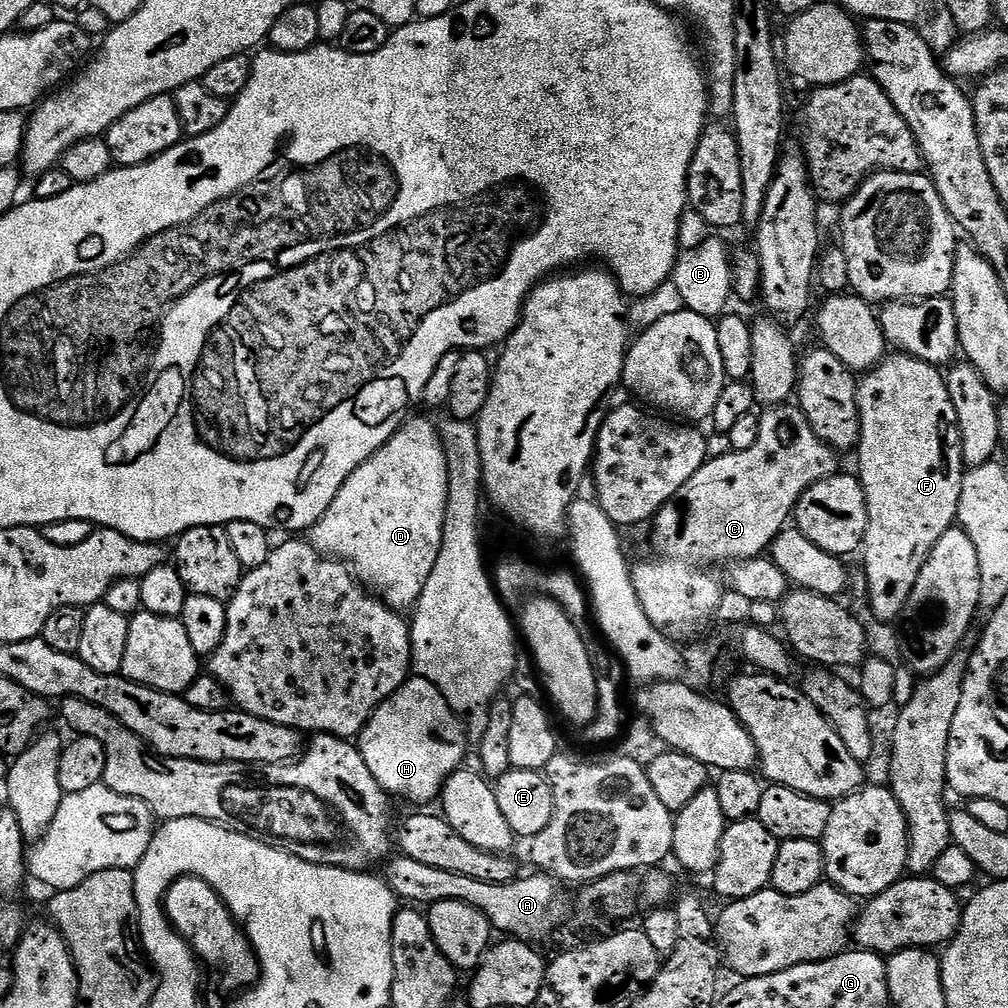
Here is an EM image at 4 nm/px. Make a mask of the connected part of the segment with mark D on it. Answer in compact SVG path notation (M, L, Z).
M420 416L414 417L413 420L405 419L400 427L396 429L396 433L376 453L370 458L366 458L366 462L362 462L362 466L358 466L358 470L354 470L354 474L350 474L350 478L346 478L346 482L342 486L342 490L338 490L334 502L330 502L330 510L326 510L326 514L322 514L319 522L310 529L310 543L312 548L316 552L319 552L320 555L335 558L341 562L347 562L350 565L351 571L369 589L372 589L381 597L405 596L408 602L412 602L422 594L422 590L434 570L434 562L438 558L440 547L444 541L444 519L446 518L447 505L448 459L444 453L444 443L440 441L440 433L437 425L435 423L432 425L430 421L423 420Z

